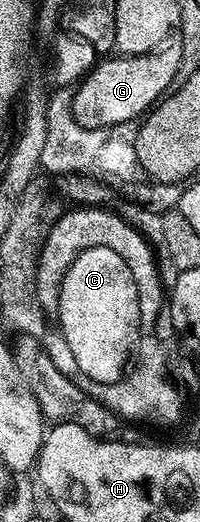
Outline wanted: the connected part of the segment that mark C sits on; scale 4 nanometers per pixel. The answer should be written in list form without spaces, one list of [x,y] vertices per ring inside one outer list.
[[[112,248],[81,251],[62,281],[56,318],[62,321],[66,346],[82,376],[97,382],[114,382],[123,378],[140,338],[138,289],[128,264],[124,264]]]

